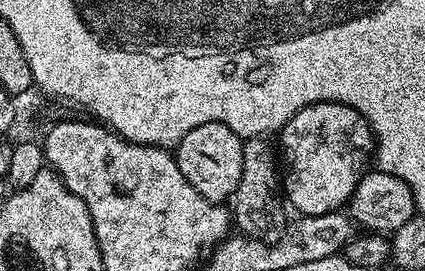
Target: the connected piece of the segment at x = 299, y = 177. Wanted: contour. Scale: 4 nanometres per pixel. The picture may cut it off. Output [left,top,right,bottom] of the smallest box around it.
[281,102,377,215]

